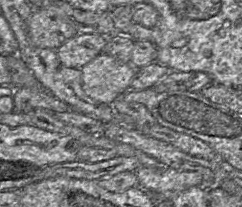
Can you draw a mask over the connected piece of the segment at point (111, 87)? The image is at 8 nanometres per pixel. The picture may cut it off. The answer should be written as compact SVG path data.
M101 53L85 64L81 72L85 94L100 103L111 104L131 88L135 68Z

